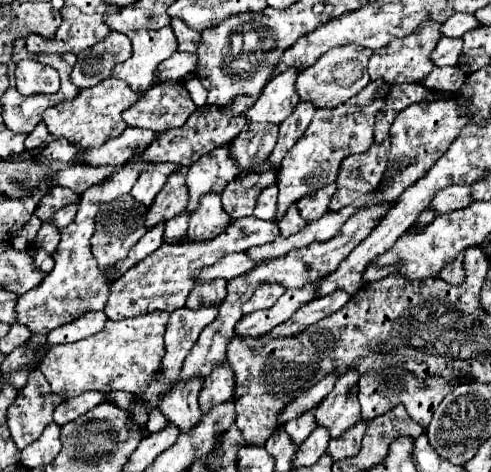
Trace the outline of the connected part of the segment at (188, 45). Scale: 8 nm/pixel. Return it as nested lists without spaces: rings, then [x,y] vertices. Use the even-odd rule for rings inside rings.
[[[172,19],[172,29],[174,29],[174,35],[178,39],[178,51],[196,51],[198,43],[200,43],[200,33],[198,31],[192,31],[184,21],[180,19]]]

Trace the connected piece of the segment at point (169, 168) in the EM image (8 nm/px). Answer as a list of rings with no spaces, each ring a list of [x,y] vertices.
[[[152,163],[152,167],[148,167],[148,171],[144,171],[144,175],[140,175],[140,179],[136,181],[136,187],[132,187],[130,195],[150,207],[154,197],[158,195],[158,191],[164,187],[166,177],[176,169],[174,163]]]

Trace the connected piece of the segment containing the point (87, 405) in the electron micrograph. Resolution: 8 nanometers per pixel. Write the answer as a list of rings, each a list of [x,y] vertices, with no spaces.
[[[86,391],[82,395],[76,395],[76,397],[68,397],[64,399],[56,411],[54,411],[54,421],[58,425],[64,425],[80,415],[84,415],[86,411],[90,411],[92,407],[96,407],[98,403],[104,401],[104,395],[100,391]]]

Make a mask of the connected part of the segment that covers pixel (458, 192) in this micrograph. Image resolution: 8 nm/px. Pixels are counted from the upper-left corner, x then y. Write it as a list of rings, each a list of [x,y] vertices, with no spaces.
[[[450,185],[440,189],[434,199],[430,201],[430,207],[434,209],[434,215],[444,215],[456,209],[462,209],[466,205],[472,203],[472,197],[468,195],[468,187],[458,187],[458,185]]]

